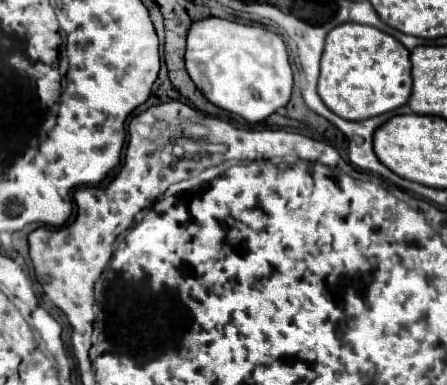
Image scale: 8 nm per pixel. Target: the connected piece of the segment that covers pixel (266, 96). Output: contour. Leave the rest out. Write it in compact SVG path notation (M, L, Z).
M205 18L191 26L187 36L185 64L191 80L201 90L201 94L215 106L243 116L247 122L263 122L279 108L287 106L293 90L293 72L289 66L287 46L283 38L261 24L239 24L223 18Z

